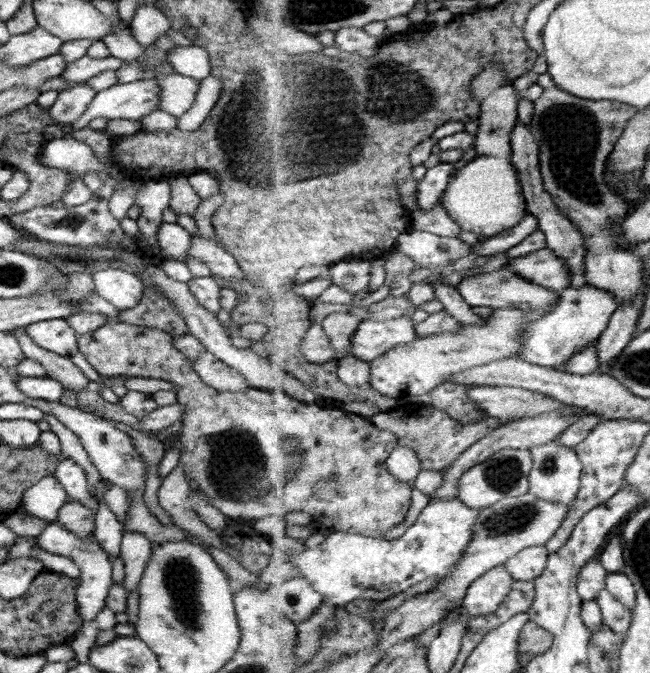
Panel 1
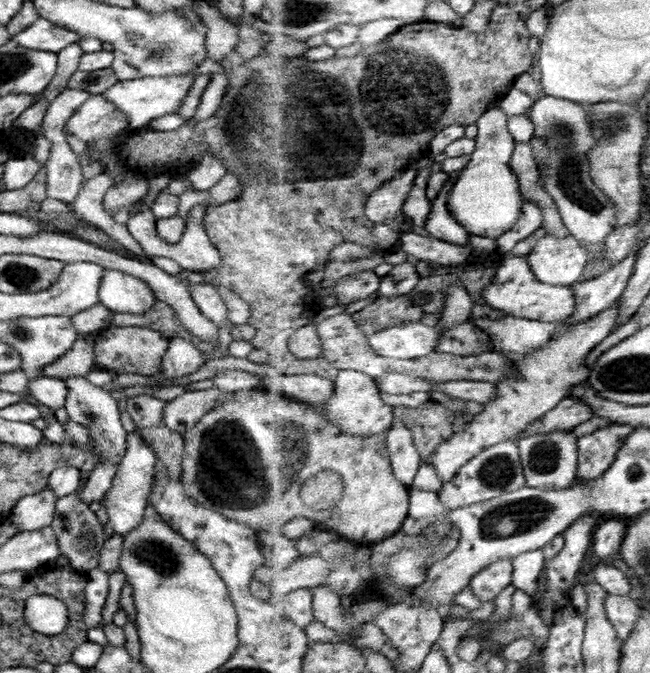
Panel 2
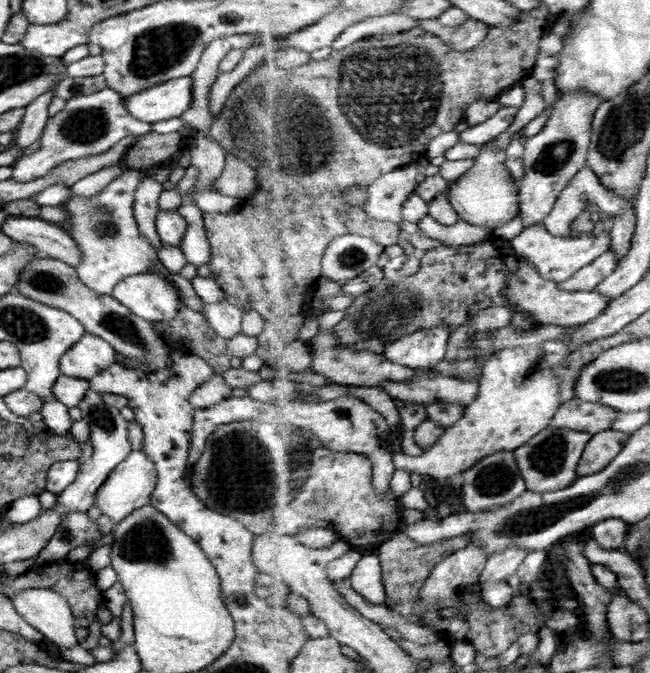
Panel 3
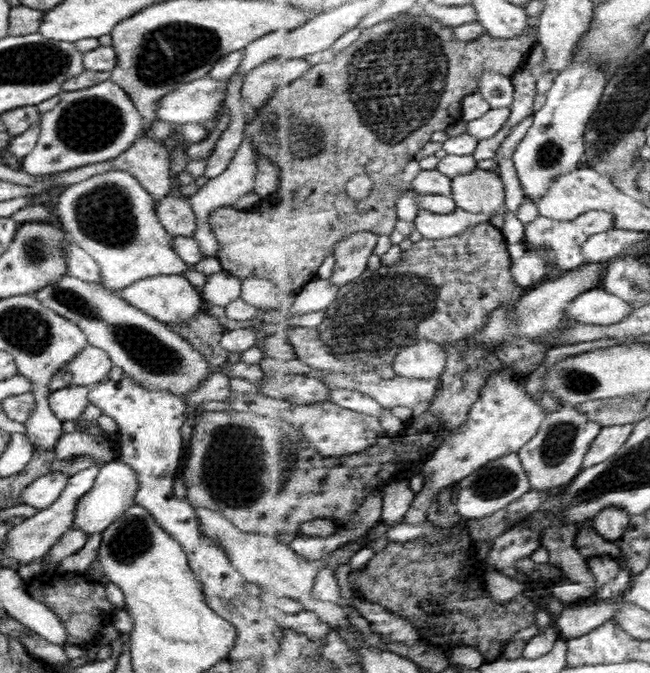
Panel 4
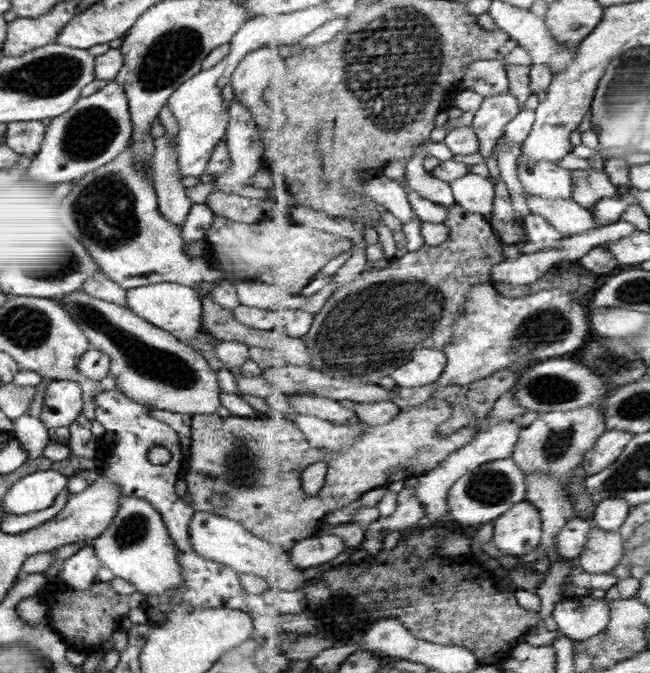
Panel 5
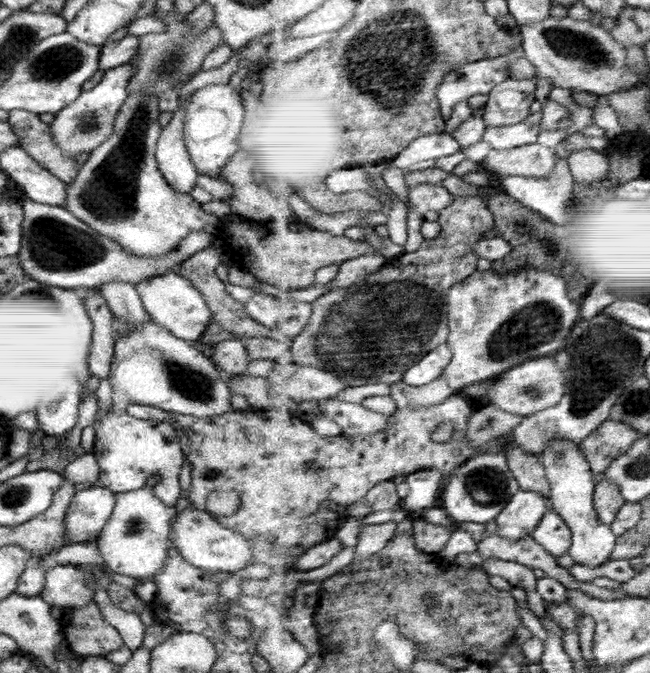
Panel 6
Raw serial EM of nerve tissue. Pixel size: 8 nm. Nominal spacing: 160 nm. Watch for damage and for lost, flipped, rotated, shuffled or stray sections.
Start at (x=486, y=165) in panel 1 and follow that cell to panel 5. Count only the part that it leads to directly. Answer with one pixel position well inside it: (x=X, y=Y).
(x=476, y=193)

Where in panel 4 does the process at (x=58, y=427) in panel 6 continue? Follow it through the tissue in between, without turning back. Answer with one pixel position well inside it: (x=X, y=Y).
(x=67, y=404)

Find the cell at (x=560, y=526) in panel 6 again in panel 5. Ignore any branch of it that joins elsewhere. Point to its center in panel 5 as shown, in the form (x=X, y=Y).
(x=574, y=540)

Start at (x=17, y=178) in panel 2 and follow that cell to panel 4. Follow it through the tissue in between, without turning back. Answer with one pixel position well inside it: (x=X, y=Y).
(x=90, y=126)

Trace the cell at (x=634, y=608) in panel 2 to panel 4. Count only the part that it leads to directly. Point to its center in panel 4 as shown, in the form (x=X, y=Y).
(x=643, y=625)

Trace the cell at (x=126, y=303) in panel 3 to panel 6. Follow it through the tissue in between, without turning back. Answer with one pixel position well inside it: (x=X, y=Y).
(x=169, y=300)

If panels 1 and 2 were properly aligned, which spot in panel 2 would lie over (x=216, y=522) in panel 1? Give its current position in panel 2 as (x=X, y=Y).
(x=214, y=524)

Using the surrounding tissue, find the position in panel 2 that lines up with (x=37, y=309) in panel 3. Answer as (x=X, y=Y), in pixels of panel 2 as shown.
(x=30, y=313)

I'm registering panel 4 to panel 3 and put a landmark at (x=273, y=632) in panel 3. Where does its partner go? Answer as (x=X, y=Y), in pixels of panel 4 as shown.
(x=266, y=637)

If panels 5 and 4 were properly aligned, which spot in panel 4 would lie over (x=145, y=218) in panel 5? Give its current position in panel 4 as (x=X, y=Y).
(x=150, y=213)

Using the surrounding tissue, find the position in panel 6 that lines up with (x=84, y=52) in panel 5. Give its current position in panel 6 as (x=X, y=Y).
(x=78, y=46)

